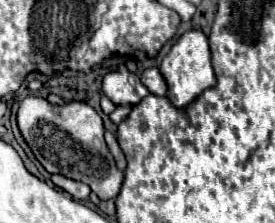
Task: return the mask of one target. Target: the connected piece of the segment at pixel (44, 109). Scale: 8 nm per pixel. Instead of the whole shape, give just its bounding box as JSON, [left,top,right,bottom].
[18,95,124,201]

